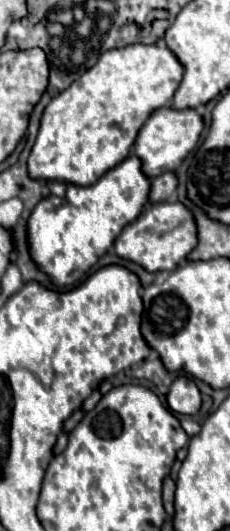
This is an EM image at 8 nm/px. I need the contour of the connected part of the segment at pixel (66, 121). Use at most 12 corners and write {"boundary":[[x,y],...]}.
{"boundary":[[157,44],[101,54],[55,96],[35,180],[95,184],[171,102],[181,62]]}

